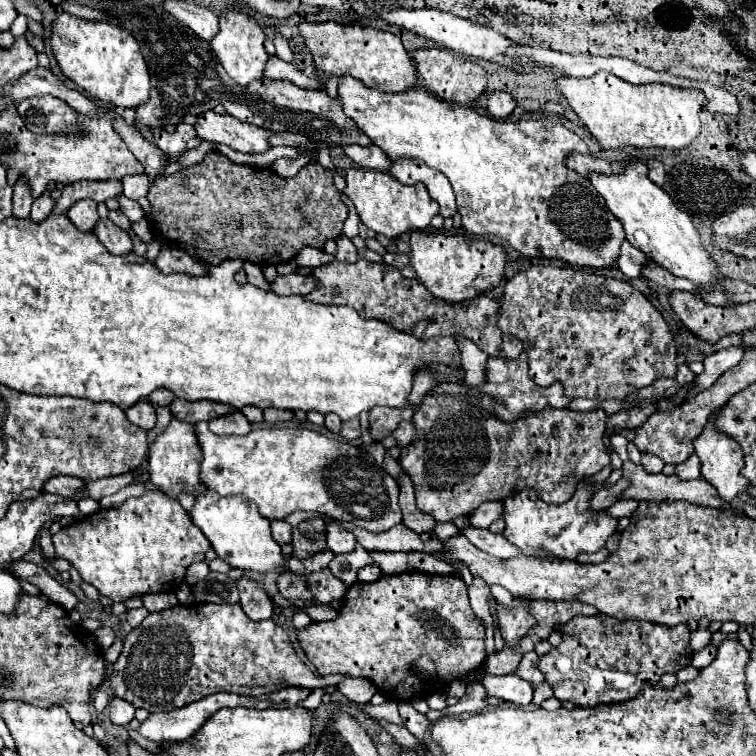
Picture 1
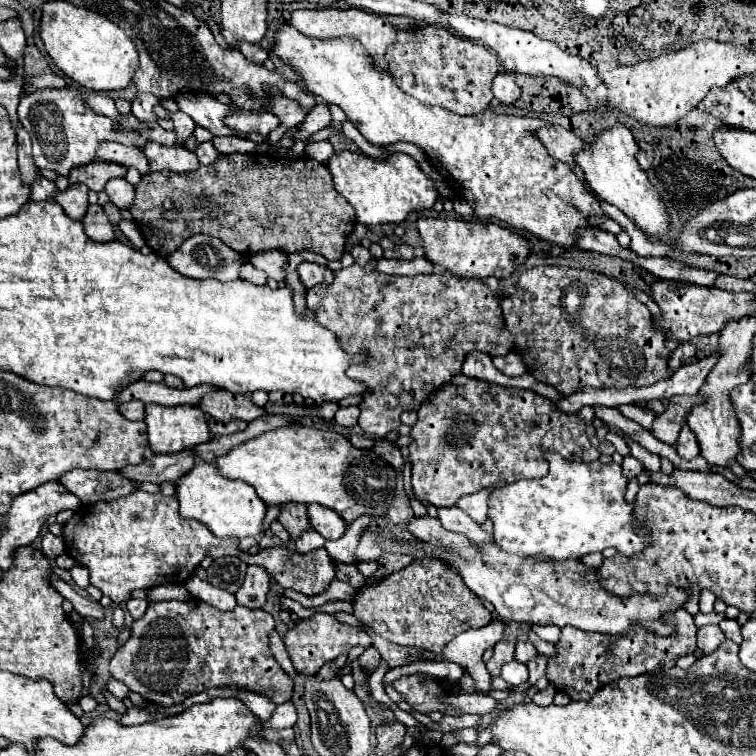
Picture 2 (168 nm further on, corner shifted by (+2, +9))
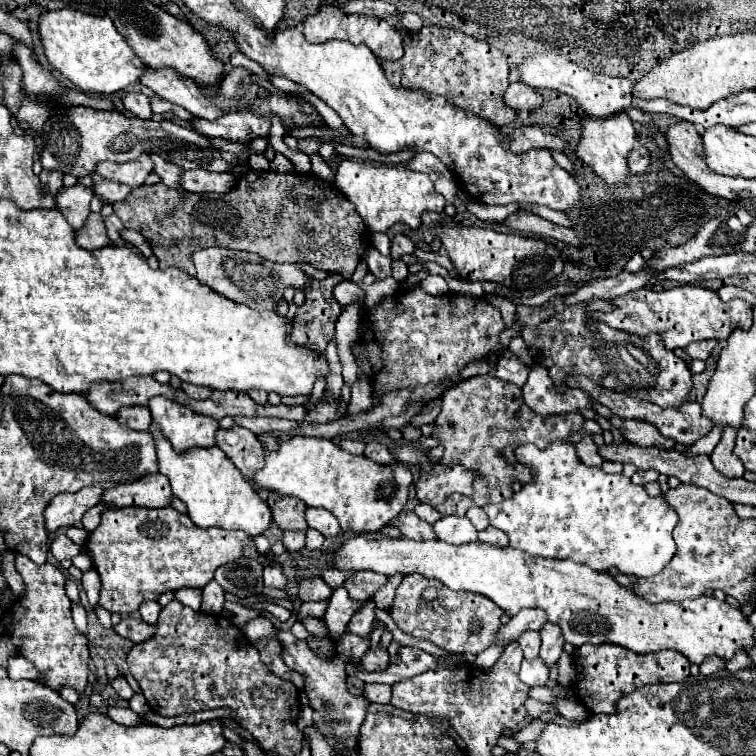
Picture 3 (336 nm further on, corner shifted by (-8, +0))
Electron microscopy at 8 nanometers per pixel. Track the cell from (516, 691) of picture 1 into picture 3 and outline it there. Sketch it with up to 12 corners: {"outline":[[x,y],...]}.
{"outline":[[523,660],[519,680],[527,686],[545,686],[549,668]]}

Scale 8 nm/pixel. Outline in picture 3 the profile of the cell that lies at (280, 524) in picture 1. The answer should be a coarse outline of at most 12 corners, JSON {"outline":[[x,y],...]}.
{"outline":[[285,532],[289,552],[305,548],[305,532]]}

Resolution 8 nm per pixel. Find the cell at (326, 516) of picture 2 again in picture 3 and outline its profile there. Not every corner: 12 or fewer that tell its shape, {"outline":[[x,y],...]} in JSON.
{"outline":[[307,508],[309,528],[325,538],[341,532],[339,522],[325,508]]}

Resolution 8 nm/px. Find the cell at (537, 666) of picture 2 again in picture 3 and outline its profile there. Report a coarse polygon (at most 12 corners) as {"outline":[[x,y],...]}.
{"outline":[[547,622],[539,630],[539,658],[551,668],[563,652],[559,626]]}

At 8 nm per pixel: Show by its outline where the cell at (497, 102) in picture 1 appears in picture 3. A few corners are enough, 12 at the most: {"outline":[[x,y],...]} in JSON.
{"outline":[[523,82],[509,84],[505,104],[513,110],[537,110],[541,94]]}

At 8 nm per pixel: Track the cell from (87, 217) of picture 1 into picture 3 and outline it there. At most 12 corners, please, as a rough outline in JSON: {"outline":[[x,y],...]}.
{"outline":[[75,184],[57,196],[57,208],[79,230],[89,216],[93,190]]}

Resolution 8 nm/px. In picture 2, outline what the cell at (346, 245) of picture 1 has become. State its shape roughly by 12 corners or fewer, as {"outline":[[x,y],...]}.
{"outline":[[363,245],[353,247],[357,265],[367,265],[373,257]]}

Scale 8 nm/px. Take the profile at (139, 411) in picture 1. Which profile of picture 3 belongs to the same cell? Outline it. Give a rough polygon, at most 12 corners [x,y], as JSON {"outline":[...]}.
{"outline":[[145,406],[121,408],[117,418],[133,430],[149,430]]}

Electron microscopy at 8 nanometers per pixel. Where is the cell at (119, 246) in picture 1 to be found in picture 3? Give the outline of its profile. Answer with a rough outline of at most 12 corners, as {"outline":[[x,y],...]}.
{"outline":[[89,214],[77,244],[97,250],[111,244],[101,214]]}

